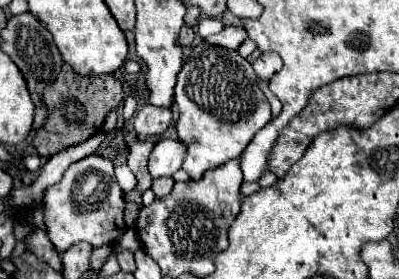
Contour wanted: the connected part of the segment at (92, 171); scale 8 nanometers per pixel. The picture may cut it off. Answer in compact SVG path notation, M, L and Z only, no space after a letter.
M90 154L70 164L64 178L46 190L44 222L48 236L60 254L76 242L90 242L94 248L98 248L102 244L114 244L120 240L126 232L124 192L116 182L114 164L100 154Z

